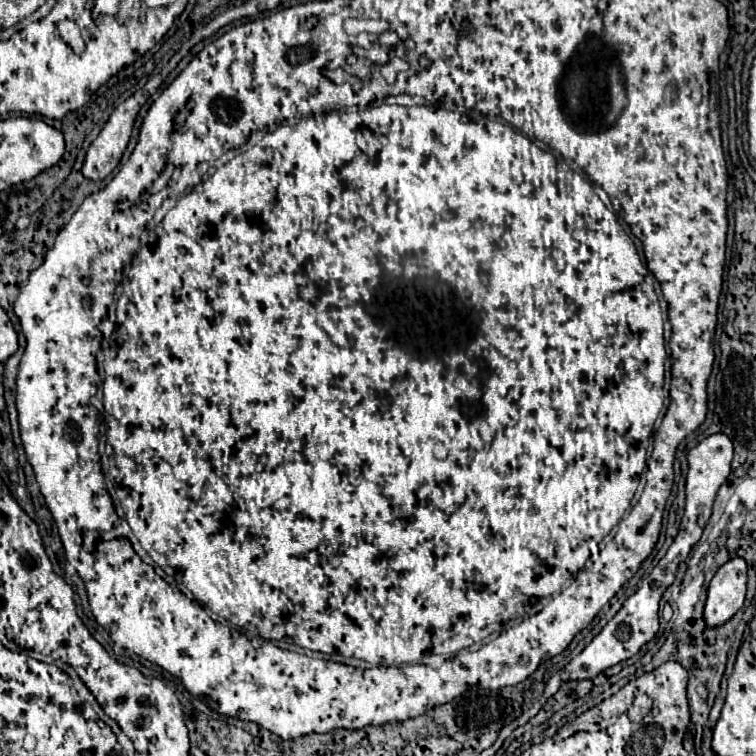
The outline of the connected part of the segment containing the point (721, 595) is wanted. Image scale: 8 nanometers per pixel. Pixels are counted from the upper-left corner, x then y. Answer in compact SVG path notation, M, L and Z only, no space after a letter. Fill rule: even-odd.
M743 558L725 562L709 582L705 602L705 622L711 626L725 624L745 602L747 564Z

